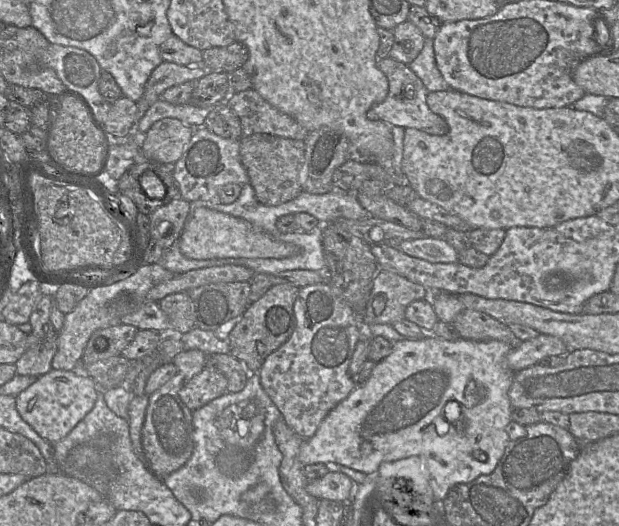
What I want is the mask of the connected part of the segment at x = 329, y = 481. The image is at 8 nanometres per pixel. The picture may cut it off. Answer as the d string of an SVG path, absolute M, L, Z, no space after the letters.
M329 470L321 478L307 480L306 491L317 499L344 503L352 496L352 480L345 474Z

